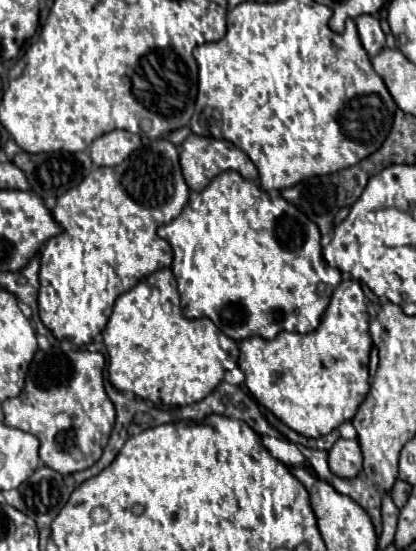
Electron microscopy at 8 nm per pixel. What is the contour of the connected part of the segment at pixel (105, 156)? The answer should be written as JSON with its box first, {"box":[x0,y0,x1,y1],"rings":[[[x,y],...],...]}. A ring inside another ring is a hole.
{"box":[89,130,141,166],"rings":[[[113,130],[99,136],[91,148],[89,156],[95,166],[117,166],[121,164],[137,146],[141,144],[139,134],[131,134],[127,130]]]}

